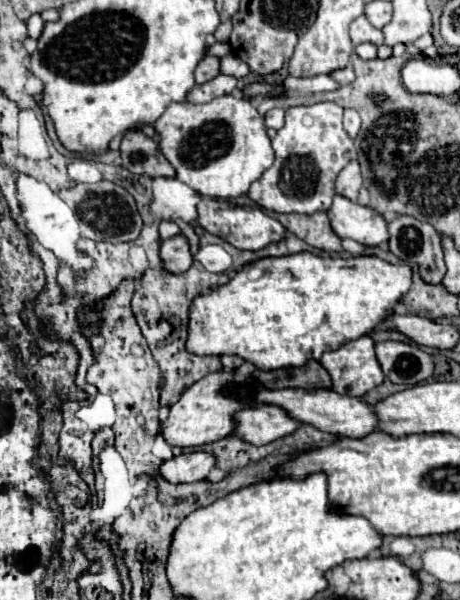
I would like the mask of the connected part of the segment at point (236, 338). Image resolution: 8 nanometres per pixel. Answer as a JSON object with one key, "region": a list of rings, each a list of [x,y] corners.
{"region":[[[296,253],[286,257],[264,257],[244,265],[226,285],[218,285],[208,295],[198,295],[188,313],[186,351],[194,355],[238,355],[262,371],[282,367],[302,367],[308,359],[320,359],[324,351],[338,349],[370,333],[386,319],[400,297],[412,285],[412,269],[408,265],[390,265],[378,257],[330,259],[312,253]]]}

